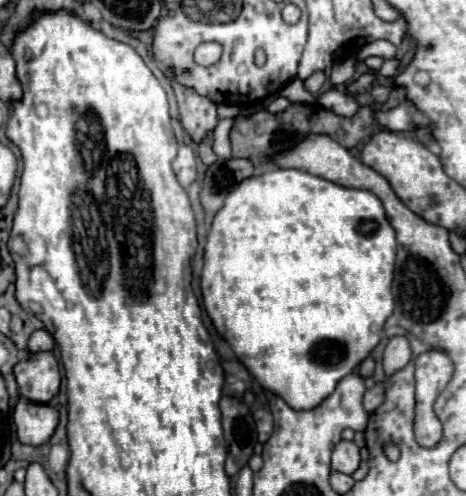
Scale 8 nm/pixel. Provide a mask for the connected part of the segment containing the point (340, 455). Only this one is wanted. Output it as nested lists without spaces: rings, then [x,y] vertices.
[[[348,440],[338,442],[332,452],[332,470],[344,472],[344,474],[354,474],[358,466],[360,466],[358,446]]]

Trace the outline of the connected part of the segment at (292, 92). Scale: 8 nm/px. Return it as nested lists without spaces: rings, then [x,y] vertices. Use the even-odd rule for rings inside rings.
[[[300,78],[292,80],[288,86],[282,88],[280,92],[284,98],[288,98],[290,102],[300,102],[300,104],[316,104],[316,94],[308,92],[304,82]]]

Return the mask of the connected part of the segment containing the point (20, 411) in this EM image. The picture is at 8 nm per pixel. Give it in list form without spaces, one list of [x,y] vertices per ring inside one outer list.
[[[22,398],[14,410],[14,422],[22,444],[42,446],[52,438],[58,426],[58,410],[54,406],[36,404]]]

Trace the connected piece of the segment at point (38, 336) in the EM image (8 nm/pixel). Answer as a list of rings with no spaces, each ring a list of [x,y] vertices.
[[[36,330],[30,336],[30,342],[28,342],[30,352],[44,352],[44,350],[52,350],[52,348],[54,348],[54,338],[46,330]]]

